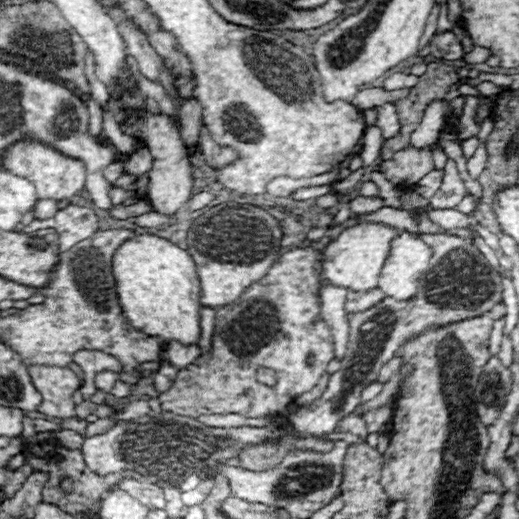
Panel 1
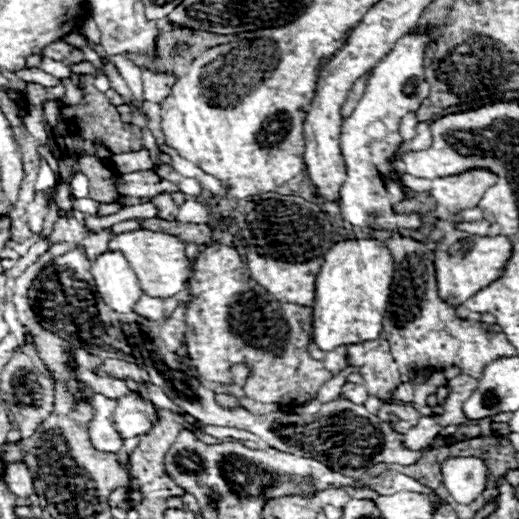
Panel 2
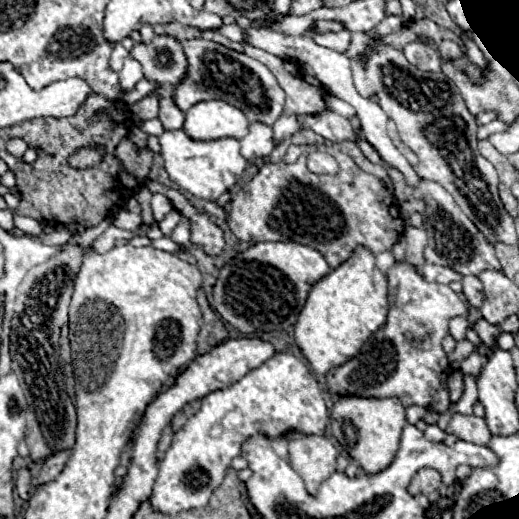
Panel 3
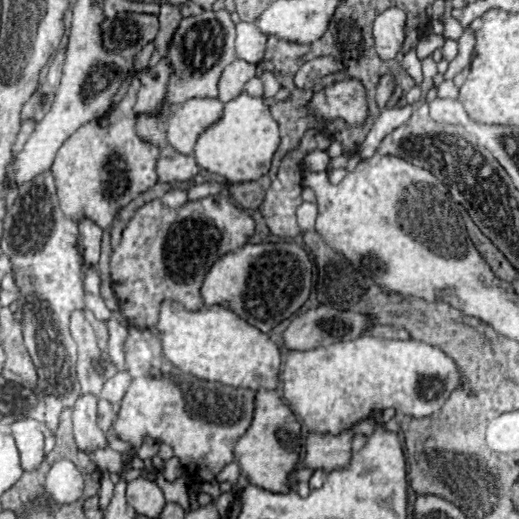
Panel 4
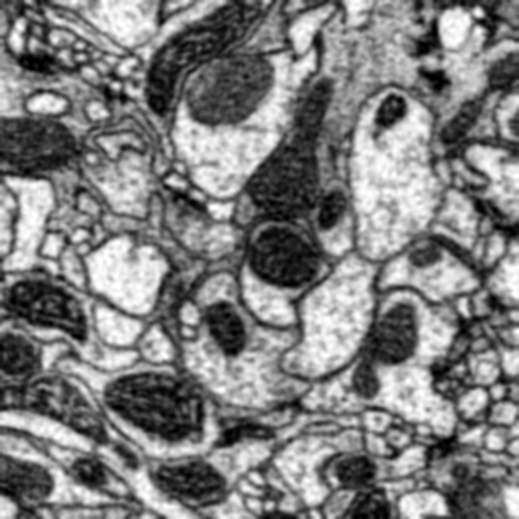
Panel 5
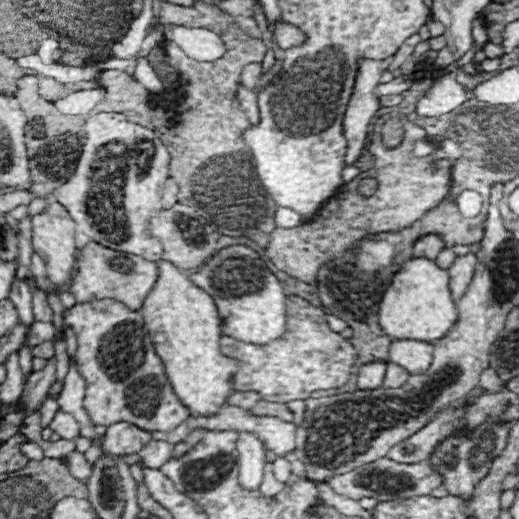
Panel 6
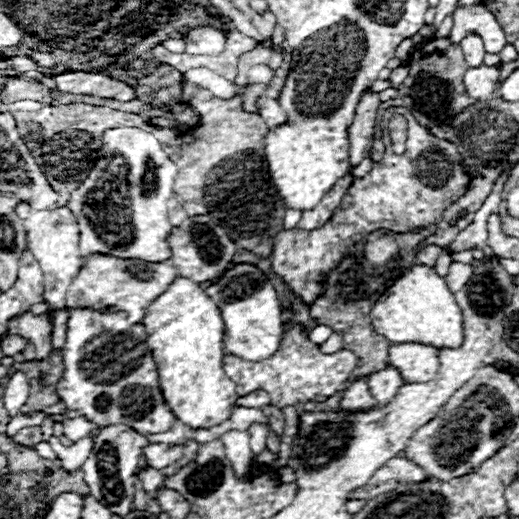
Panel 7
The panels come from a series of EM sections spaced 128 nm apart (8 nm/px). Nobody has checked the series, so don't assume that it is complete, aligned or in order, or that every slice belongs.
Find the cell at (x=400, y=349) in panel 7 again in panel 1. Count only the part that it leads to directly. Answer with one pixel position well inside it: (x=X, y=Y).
(x=410, y=257)

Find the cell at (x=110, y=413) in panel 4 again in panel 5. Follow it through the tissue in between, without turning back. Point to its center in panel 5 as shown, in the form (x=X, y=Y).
(x=397, y=439)

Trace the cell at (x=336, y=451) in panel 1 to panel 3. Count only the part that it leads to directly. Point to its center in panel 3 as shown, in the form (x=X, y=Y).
(x=432, y=118)

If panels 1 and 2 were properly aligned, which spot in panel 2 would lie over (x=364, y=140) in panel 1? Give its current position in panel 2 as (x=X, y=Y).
(x=158, y=140)

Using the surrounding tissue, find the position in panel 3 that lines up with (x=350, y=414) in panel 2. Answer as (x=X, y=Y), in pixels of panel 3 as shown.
(x=442, y=256)

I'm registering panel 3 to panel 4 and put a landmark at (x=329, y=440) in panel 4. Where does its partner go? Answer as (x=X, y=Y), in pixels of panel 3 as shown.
(x=315, y=445)

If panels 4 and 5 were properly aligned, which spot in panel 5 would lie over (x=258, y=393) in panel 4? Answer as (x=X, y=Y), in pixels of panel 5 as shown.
(x=391, y=273)

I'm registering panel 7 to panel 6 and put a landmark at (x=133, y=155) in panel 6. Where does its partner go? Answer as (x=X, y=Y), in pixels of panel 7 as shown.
(x=138, y=156)

